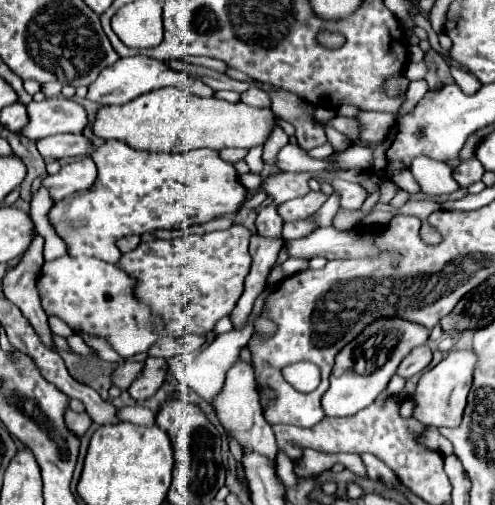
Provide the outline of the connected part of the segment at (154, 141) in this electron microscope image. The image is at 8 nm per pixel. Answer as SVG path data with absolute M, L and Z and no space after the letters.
M160 88L122 106L102 106L96 110L90 130L102 140L120 140L134 150L152 152L190 152L194 148L252 148L264 144L276 116L270 108L230 104L218 98L198 98L178 88Z

